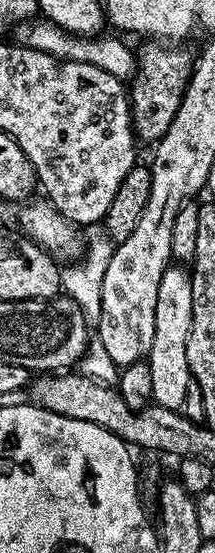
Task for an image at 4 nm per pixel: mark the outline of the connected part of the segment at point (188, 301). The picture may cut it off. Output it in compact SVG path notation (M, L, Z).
M170 267L159 279L159 295L155 299L155 339L151 339L148 362L152 376L153 401L168 409L180 410L187 399L187 383L191 379L187 363L187 339L193 318L193 279L185 267Z

